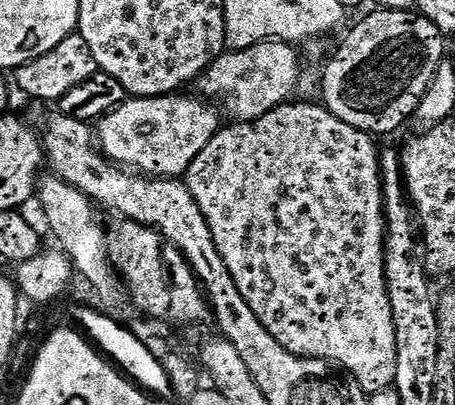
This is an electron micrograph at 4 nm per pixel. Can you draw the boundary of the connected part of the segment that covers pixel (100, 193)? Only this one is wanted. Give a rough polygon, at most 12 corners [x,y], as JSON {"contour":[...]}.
{"contour":[[53,111],[41,135],[64,182],[155,228],[196,278],[226,265],[177,177],[114,164],[92,126]]}

